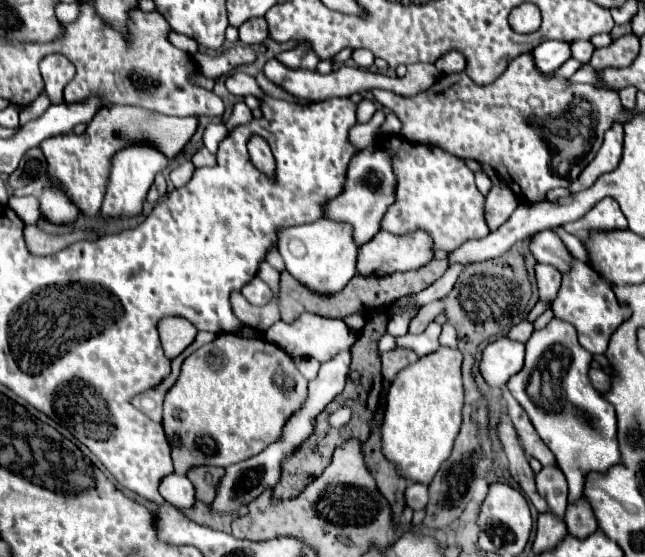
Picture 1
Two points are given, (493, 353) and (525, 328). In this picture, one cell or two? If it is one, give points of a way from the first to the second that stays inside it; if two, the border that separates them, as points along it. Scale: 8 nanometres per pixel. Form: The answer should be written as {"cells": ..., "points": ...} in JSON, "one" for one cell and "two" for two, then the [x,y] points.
{"cells":"two","points":[[506,336],[508,338],[511,338],[512,340],[522,341],[523,343],[525,343]]}

